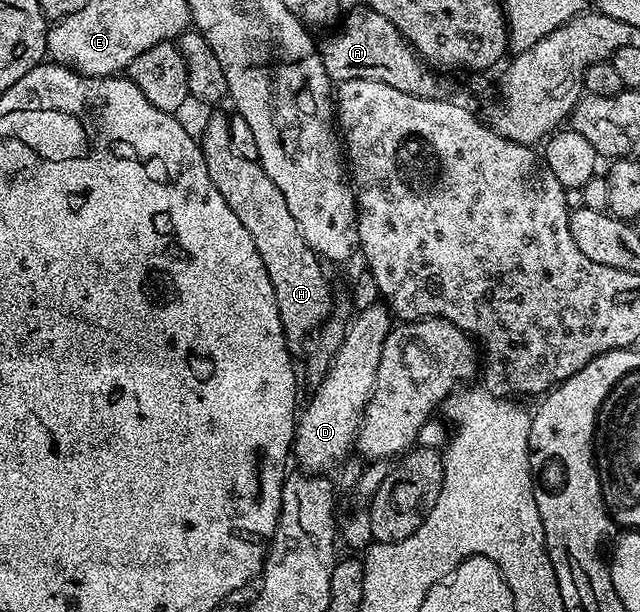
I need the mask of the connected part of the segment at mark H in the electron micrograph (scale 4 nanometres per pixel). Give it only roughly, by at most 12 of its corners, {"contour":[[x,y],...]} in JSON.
{"contour":[[227,115],[198,136],[274,286],[284,337],[333,315],[325,265],[278,186],[232,148]]}

